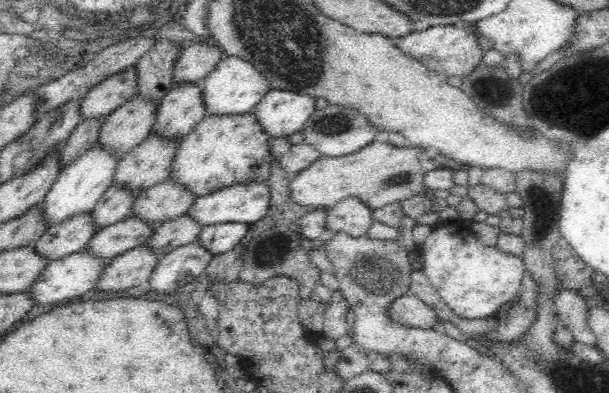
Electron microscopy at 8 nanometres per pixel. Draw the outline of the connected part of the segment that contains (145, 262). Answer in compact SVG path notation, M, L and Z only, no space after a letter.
M145 245L131 248L110 261L96 280L94 290L107 294L118 293L148 282L151 271L158 264L155 253Z

